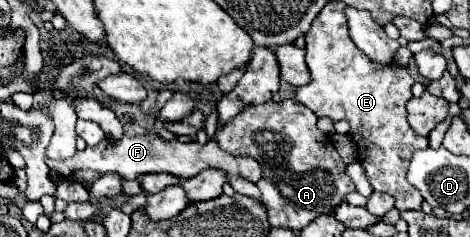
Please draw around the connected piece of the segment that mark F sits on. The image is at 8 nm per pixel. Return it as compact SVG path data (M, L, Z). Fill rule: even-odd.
M125 123L121 139L105 137L99 145L85 147L85 151L77 151L73 157L69 157L65 161L53 161L49 157L45 157L45 161L47 161L49 169L57 171L61 177L65 177L69 181L83 183L83 185L93 183L103 173L117 173L123 179L139 179L141 175L147 175L147 173L173 173L181 179L189 179L189 177L195 177L197 173L201 173L207 167L223 169L229 177L231 175L241 175L241 177L249 179L251 183L257 183L259 177L261 177L261 165L255 159L245 157L245 155L243 157L229 155L213 139L207 145L201 145L197 141L179 143L177 139L175 141L165 141L157 133L145 129L137 123Z

